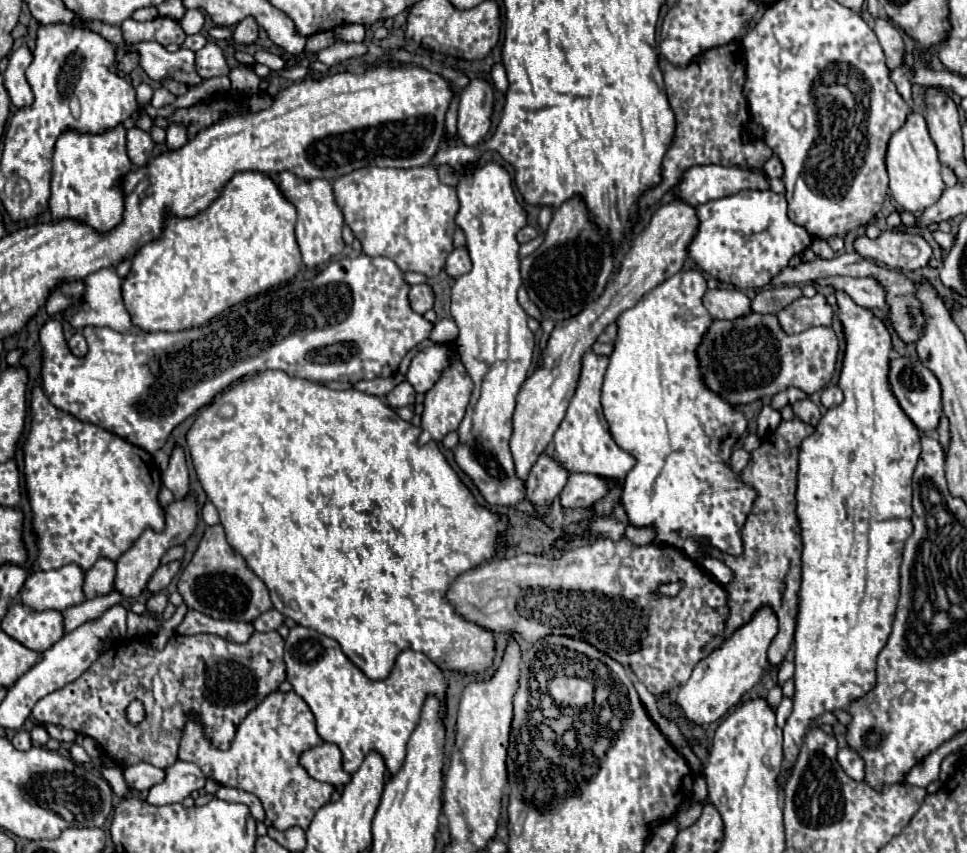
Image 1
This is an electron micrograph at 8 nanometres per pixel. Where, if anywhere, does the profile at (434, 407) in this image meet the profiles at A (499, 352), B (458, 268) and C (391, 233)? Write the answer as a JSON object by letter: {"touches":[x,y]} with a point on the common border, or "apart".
{"A":{"touches":[472,388]},"B":"apart","C":"apart"}

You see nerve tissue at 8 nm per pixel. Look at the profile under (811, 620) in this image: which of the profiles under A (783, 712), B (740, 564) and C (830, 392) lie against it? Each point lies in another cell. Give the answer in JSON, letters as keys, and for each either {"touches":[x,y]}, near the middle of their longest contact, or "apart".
{"A":{"touches":[790,713]},"B":{"touches":[796,490]},"C":{"touches":[843,397]}}

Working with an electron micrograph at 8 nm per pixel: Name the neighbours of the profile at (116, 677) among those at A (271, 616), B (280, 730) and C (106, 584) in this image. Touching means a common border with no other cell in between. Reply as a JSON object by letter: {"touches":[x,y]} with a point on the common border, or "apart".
{"A":{"touches":[267,631]},"B":{"touches":[206,732]},"C":"apart"}

